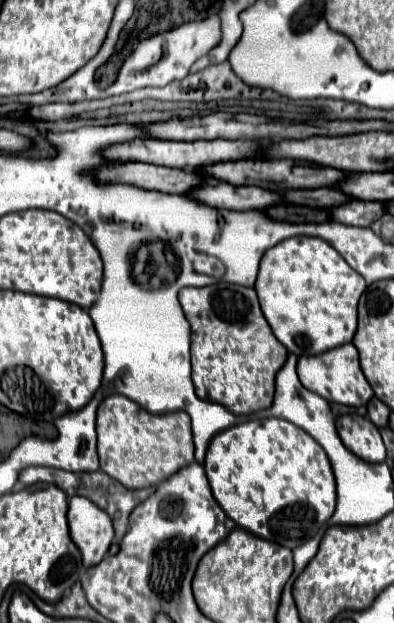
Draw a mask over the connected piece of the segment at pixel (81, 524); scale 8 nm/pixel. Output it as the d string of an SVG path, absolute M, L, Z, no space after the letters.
M71 497L67 519L71 539L79 547L85 567L97 565L109 551L109 545L113 541L111 517L103 509L93 505L93 501L85 497Z

